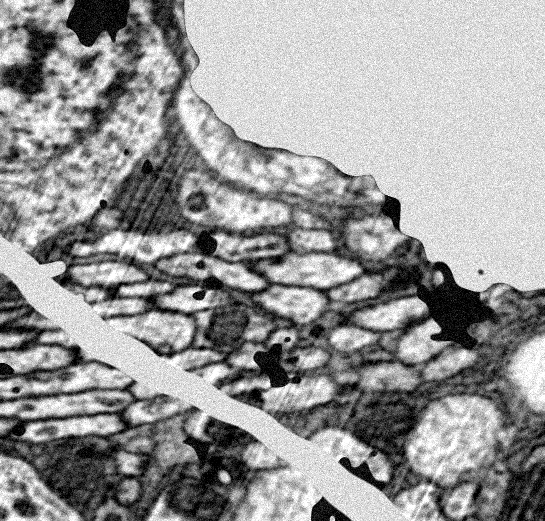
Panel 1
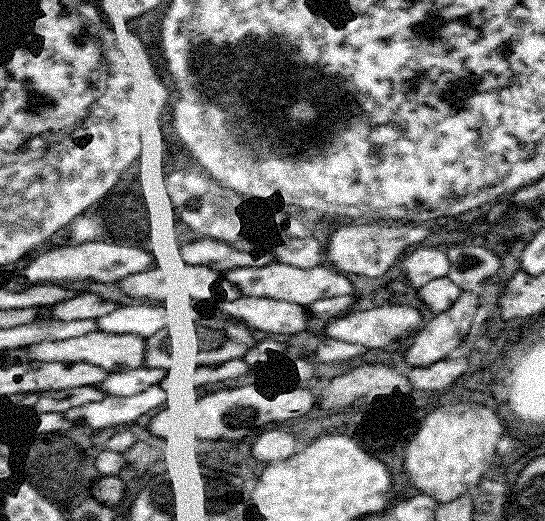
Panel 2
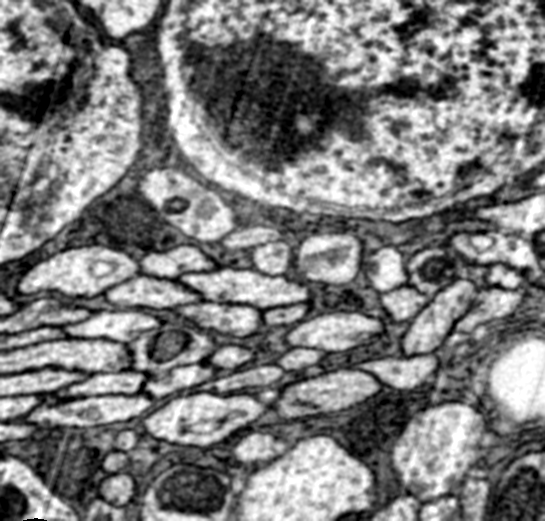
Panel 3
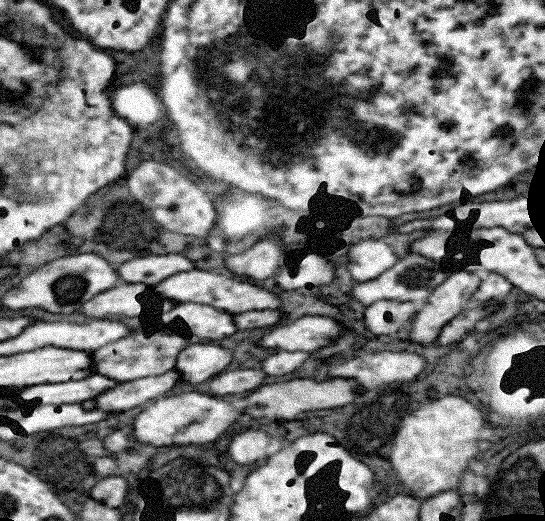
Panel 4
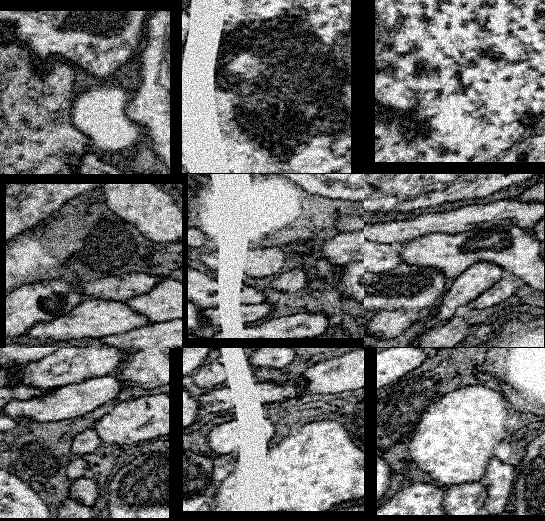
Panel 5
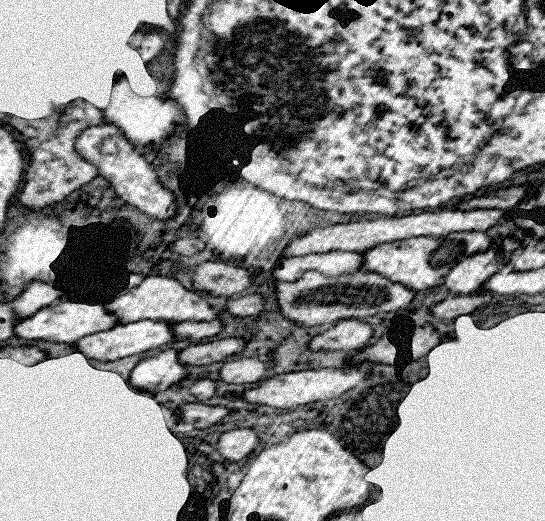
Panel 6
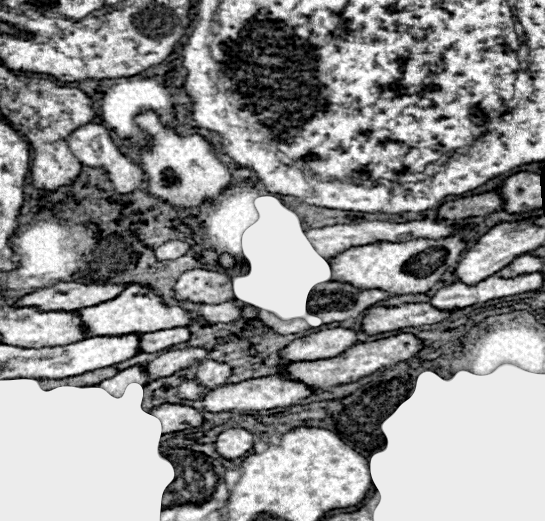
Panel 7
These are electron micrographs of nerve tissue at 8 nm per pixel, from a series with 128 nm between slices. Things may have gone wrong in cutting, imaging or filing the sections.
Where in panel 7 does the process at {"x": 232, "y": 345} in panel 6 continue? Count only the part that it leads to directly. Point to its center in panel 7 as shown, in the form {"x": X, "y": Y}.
{"x": 167, "y": 365}

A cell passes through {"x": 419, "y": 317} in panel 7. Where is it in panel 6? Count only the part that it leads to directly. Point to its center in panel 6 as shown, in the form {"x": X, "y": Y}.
{"x": 449, "y": 309}

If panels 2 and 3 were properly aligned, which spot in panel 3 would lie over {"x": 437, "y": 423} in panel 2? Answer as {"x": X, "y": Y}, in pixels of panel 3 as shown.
{"x": 422, "y": 426}

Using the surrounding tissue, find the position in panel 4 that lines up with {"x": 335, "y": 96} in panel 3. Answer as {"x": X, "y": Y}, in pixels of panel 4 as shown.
{"x": 335, "y": 96}

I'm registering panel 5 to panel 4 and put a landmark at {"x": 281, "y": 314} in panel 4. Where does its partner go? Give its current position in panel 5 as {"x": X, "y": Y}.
{"x": 304, "y": 303}

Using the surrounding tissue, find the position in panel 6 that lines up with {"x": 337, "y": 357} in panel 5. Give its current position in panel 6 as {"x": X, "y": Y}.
{"x": 319, "y": 369}

